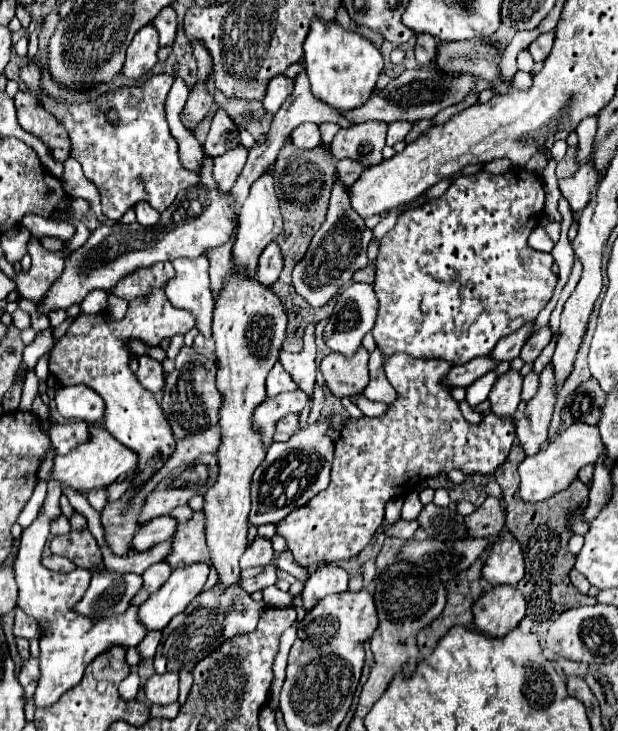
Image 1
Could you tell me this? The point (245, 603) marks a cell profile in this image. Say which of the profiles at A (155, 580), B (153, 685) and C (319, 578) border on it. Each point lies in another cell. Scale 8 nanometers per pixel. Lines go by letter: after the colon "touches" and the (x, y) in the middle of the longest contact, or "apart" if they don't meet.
A: apart
B: touches (167, 671)
C: apart

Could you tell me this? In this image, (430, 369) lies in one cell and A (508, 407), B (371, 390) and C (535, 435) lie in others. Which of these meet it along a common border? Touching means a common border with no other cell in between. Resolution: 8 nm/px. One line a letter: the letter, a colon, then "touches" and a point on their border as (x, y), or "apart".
A: touches (501, 417)
B: touches (389, 383)
C: touches (514, 429)

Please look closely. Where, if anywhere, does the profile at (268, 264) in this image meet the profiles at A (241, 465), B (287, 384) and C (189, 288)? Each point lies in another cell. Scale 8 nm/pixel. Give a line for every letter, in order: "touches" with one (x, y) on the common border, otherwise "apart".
A: touches (261, 282)
B: apart
C: apart

